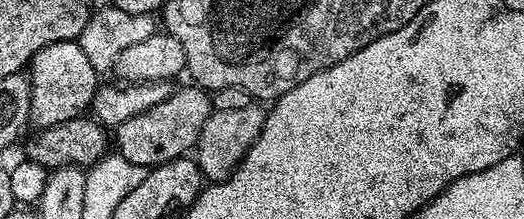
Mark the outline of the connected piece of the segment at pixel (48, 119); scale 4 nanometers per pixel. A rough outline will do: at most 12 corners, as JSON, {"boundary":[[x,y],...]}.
{"boundary":[[77,41],[30,58],[30,121],[83,116],[100,75]]}

